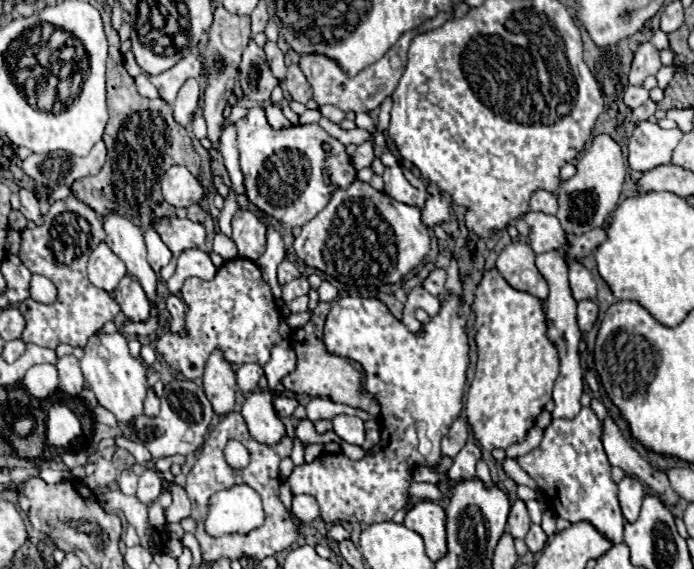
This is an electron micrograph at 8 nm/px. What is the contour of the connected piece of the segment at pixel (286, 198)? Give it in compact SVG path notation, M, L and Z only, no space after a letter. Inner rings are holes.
M252 109L248 117L244 117L242 121L236 123L238 129L238 151L240 151L240 167L244 173L244 185L246 185L246 193L248 199L266 215L278 219L282 225L286 227L296 227L296 225L304 225L308 223L312 217L316 217L316 213L320 213L324 209L324 205L328 203L330 191L332 187L346 187L356 179L356 169L352 167L352 161L346 153L346 147L334 139L332 135L328 135L318 123L310 123L310 125L292 125L288 129L272 129L266 121L266 117ZM322 143L330 143L332 151L330 155L322 149ZM324 169L330 169L330 185L324 183Z

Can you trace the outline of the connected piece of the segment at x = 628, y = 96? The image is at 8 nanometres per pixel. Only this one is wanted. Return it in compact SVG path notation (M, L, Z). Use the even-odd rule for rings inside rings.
M628 85L624 89L624 103L630 107L630 109L636 109L640 107L644 101L648 99L648 89L646 87L634 87L634 85Z

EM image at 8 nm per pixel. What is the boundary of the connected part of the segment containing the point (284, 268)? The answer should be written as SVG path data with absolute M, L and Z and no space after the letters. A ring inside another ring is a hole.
M282 261L282 263L278 265L278 283L280 283L280 285L296 279L298 275L300 275L300 273L296 271L296 267L294 267L290 261Z

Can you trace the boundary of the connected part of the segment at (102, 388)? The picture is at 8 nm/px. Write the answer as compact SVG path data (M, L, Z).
M98 333L96 337L90 337L80 363L98 403L112 411L118 421L130 421L142 415L142 403L146 397L146 369L140 359L130 355L128 341L122 333Z

